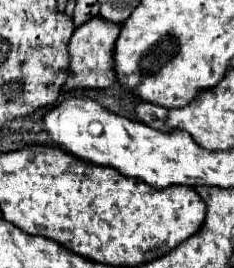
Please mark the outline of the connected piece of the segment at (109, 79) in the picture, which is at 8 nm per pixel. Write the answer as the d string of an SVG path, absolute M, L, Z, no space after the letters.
M95 16L91 20L87 20L85 24L81 24L73 36L71 36L71 46L69 46L69 54L71 54L71 68L69 68L69 78L63 86L63 90L73 90L73 88L109 88L115 80L115 42L117 42L117 34L121 34L121 24L109 22L101 16Z

